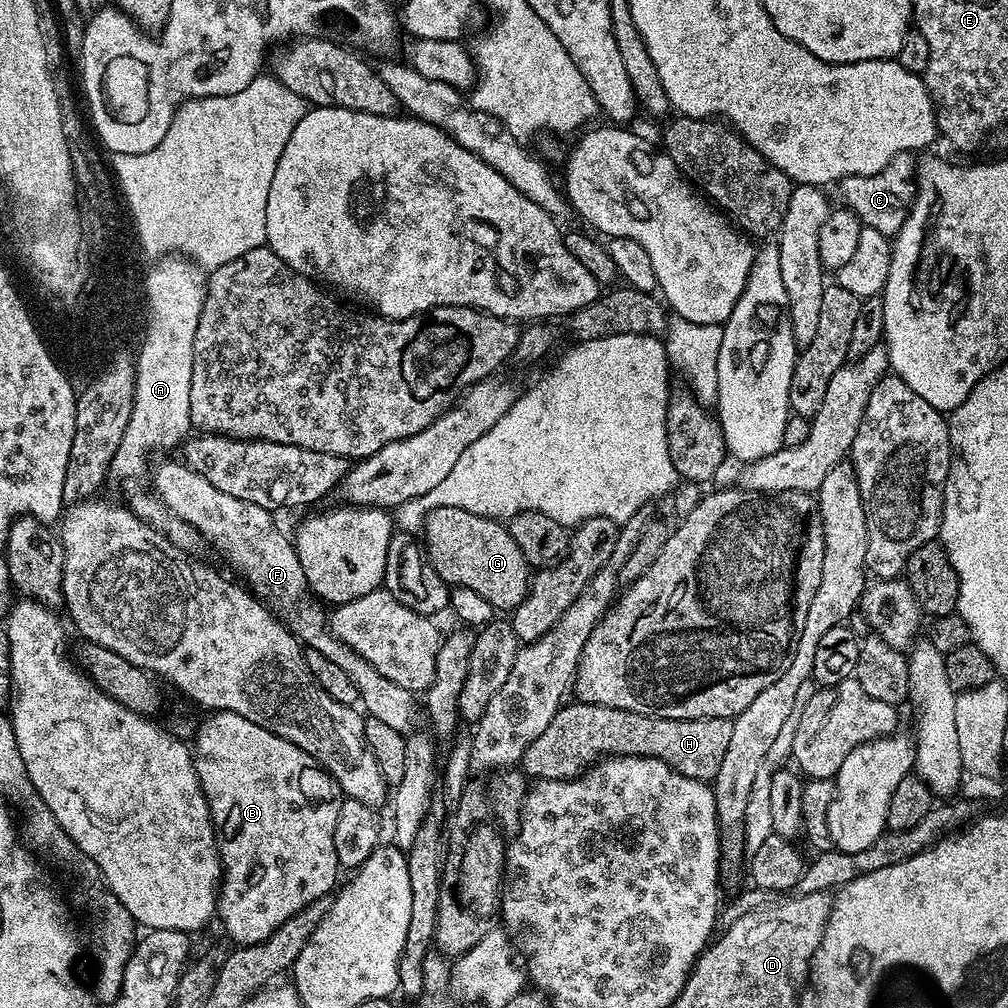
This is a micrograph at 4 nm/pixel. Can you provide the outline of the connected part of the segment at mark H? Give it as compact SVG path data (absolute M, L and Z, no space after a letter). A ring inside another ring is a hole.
M568 702L556 711L550 726L546 726L530 746L526 746L522 771L525 776L536 780L574 780L601 758L653 756L683 776L711 782L715 780L718 766L722 766L722 758L730 747L731 729L732 720L726 718L675 720L601 704Z

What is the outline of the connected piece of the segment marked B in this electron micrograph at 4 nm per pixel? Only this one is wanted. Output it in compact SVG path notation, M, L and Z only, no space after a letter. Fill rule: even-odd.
M213 711L205 716L208 717L204 721L201 719L196 729L192 761L196 767L198 782L202 786L204 797L208 799L212 825L216 831L216 845L220 851L222 879L218 893L218 920L224 923L229 938L236 940L232 942L237 945L257 944L270 938L270 934L274 934L274 930L278 930L278 926L282 926L282 922L294 918L294 914L298 914L303 908L310 906L310 902L325 899L337 887L336 875L341 875L342 869L338 862L338 854L334 854L334 825L338 823L342 793L336 779L314 758L310 758L310 754L306 754L306 750L294 746L294 742L286 742L286 738L278 738L278 734L250 722L250 718L242 718L242 714Z

